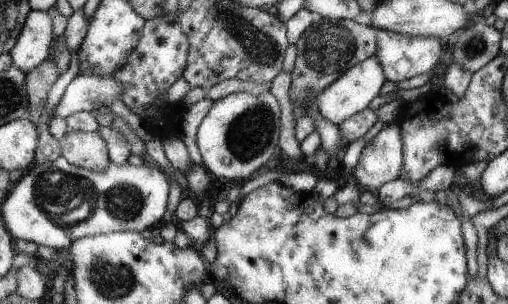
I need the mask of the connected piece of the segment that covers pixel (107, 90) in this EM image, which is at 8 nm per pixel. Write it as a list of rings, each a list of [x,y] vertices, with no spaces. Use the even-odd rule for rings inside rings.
[[[76,76],[67,86],[64,96],[53,110],[52,117],[66,118],[76,112],[91,112],[102,106],[112,106],[116,98],[122,96],[122,84],[114,76]]]

